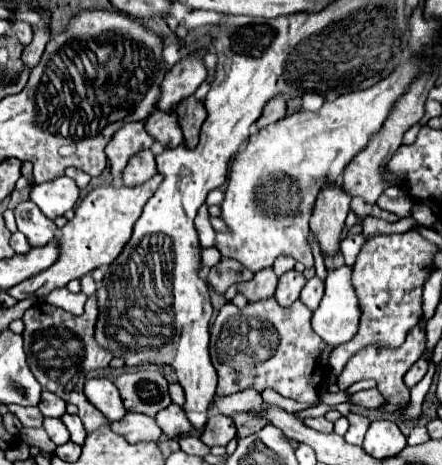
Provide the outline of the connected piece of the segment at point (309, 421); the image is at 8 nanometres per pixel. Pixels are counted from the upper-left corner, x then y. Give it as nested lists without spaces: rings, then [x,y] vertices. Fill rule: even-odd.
[[[324,416],[322,418],[304,418],[304,424],[318,430],[318,432],[324,432],[324,434],[328,434],[332,430],[332,422],[326,420]]]

